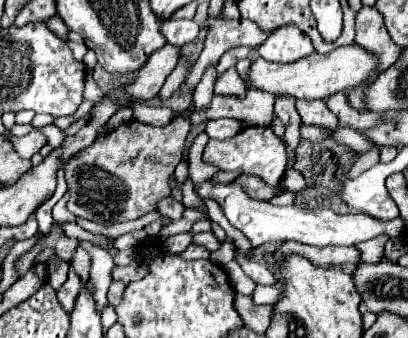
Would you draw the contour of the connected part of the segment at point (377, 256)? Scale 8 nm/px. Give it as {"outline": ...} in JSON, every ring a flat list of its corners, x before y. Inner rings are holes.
{"outline":[[382,235,356,245,360,250,360,260,368,264,381,262,384,258,384,247,388,240,388,236]]}

